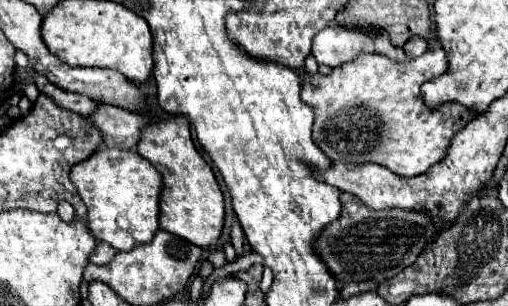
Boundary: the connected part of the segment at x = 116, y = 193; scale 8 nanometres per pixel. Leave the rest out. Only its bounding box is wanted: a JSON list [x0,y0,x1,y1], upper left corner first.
[72,150,160,252]

